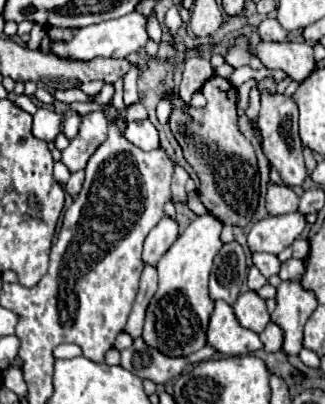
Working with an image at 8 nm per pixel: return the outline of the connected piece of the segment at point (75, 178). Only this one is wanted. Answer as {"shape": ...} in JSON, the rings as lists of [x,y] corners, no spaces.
{"shape":[[[74,172],[70,176],[70,180],[66,182],[66,192],[70,196],[76,196],[80,190],[82,190],[82,182],[84,182],[84,172]]]}

